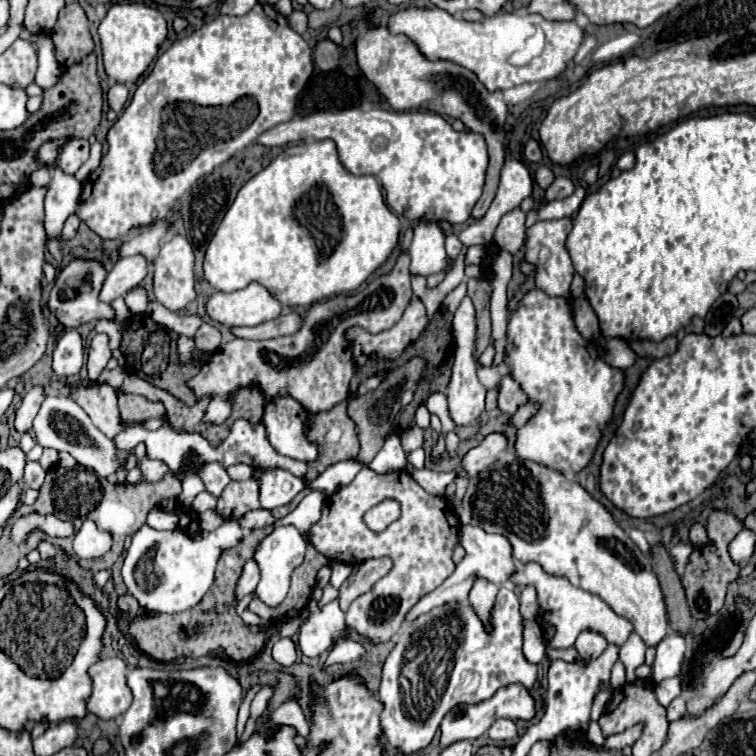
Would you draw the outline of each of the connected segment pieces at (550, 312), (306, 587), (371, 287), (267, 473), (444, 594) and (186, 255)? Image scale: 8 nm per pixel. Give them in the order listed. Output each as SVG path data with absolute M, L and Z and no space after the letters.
M542 290L524 296L522 306L508 320L506 360L530 400L540 402L538 414L518 430L516 452L560 472L582 470L600 440L602 428L612 416L614 400L622 390L624 376L604 362L596 344L584 340L570 312L566 298L550 298Z
M308 544L306 560L294 570L290 592L284 598L284 602L270 608L262 600L254 598L248 606L248 610L258 614L264 622L284 622L288 618L298 616L302 612L302 608L308 604L312 588L316 586L316 576L320 572L320 568L324 568L324 566L330 566L330 560L324 554L320 554L312 544Z
M400 252L388 274L376 276L366 288L352 294L338 294L312 304L302 316L302 326L292 336L270 340L234 338L218 346L200 372L188 382L196 396L212 396L204 414L206 422L220 424L230 416L230 394L240 386L256 386L268 398L290 396L300 402L308 414L330 410L350 394L350 378L354 374L354 356L342 332L348 326L362 326L370 332L392 328L412 300L410 288L410 256Z
M256 468L254 478L260 482L260 506L268 510L288 504L304 488L304 482L284 468Z
M462 526L460 530L460 544L464 546L466 550L466 556L464 560L456 566L454 574L442 584L438 586L434 592L430 592L428 596L424 596L406 616L406 620L414 620L416 616L424 614L424 612L430 612L432 608L436 606L442 606L442 604L448 604L448 602L458 602L458 600L466 600L466 594L468 590L472 588L472 578L474 576L482 576L482 578L488 578L490 582L494 582L496 586L506 586L512 578L512 574L516 572L516 562L512 558L512 544L506 536L502 534L492 534L492 532L486 532L484 528L480 526Z
M172 236L154 260L154 296L172 312L184 310L194 298L194 252L186 238Z

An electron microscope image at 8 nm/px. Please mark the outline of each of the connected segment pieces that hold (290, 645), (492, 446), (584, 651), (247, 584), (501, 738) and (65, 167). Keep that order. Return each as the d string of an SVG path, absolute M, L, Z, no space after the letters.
M280 638L272 648L272 658L282 666L292 666L298 658L296 644L290 638Z
M492 432L466 452L458 470L464 470L468 478L478 478L482 470L486 470L492 462L498 460L500 454L506 452L506 448L508 448L508 436L502 432Z
M582 630L580 636L576 638L576 650L580 652L582 660L598 658L606 650L606 646L608 646L606 638L594 630Z
M248 560L244 564L244 572L238 580L238 588L236 588L236 600L240 602L248 592L256 590L258 586L258 580L260 580L260 570L258 570L258 564L254 560Z
M498 718L490 730L488 730L488 736L496 742L512 742L516 740L518 736L518 730L516 730L516 724L512 720L506 720L506 718Z
M85 139L69 140L60 155L59 166L66 174L74 175L90 156L90 143Z

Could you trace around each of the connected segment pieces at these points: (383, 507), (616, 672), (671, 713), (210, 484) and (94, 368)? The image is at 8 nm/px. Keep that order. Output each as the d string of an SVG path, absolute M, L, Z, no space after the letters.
M386 499L380 504L376 504L374 508L370 508L364 516L364 522L368 524L370 530L380 532L384 530L390 522L394 522L400 516L400 505L392 499Z
M618 660L612 668L612 676L610 676L610 684L612 688L620 688L622 684L626 684L626 670L624 670L624 664Z
M676 698L676 700L672 700L670 706L668 706L666 710L668 710L668 720L670 720L670 722L682 718L682 716L686 714L686 700L684 700L684 698Z
M212 462L212 464L204 464L198 472L198 476L204 480L204 486L206 490L212 494L212 496L220 496L224 492L224 488L228 486L230 482L230 476L226 474L226 470L218 464L218 462Z
M96 334L92 338L90 350L88 350L88 378L92 382L96 382L96 378L106 368L110 358L112 358L112 352L108 348L108 336L106 334Z

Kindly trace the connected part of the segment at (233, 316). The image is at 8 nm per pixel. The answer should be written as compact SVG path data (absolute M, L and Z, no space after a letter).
M258 282L236 292L214 292L206 304L212 320L224 326L256 326L280 316L280 302Z

